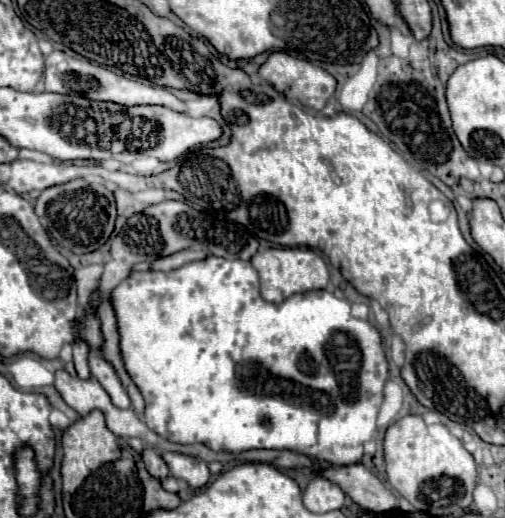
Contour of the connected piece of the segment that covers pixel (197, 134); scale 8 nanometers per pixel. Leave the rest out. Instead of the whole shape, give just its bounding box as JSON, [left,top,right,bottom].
[122,105,223,162]

